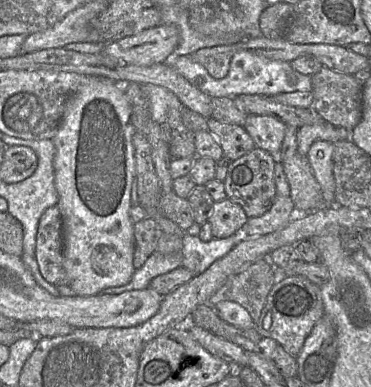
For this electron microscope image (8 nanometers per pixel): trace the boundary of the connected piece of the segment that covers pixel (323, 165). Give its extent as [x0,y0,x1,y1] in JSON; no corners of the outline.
[307,141,335,207]

